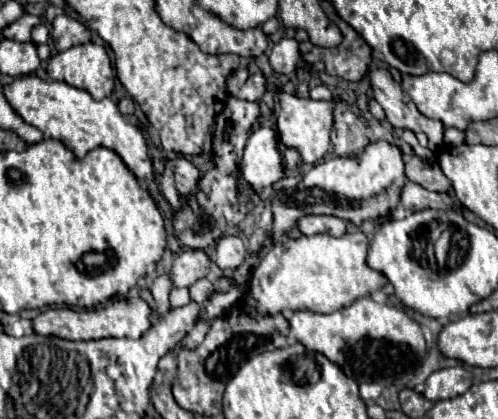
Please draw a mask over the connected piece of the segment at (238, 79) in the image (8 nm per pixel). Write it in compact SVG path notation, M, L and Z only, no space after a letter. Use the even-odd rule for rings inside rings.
M246 68L237 69L227 79L227 92L233 96L237 95L247 79L248 70Z

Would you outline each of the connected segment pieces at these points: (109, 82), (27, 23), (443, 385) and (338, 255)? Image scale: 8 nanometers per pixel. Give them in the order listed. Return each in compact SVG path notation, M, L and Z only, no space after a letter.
M93 42L55 54L49 60L47 74L51 80L61 80L73 88L87 90L95 100L109 96L115 84L107 50Z
M25 12L19 20L9 24L7 28L3 28L3 36L9 38L9 40L17 40L17 42L29 42L31 40L31 30L37 24L39 24L39 18Z
M463 366L441 368L441 370L433 372L425 380L423 398L425 400L431 400L431 402L455 398L455 396L467 392L471 388L471 384L473 384L473 376Z
M363 232L343 234L341 238L333 238L329 234L315 234L315 236L297 236L297 238L283 238L275 242L253 268L249 278L249 296L257 300L257 308L261 316L273 316L283 310L311 310L331 314L347 304L353 304L359 296L369 296L371 292L379 290L387 284L387 278L381 272L375 272L367 266L367 248L369 240Z

